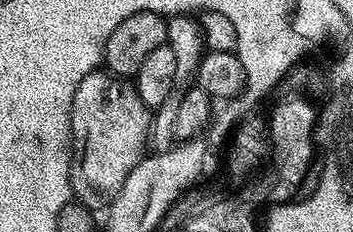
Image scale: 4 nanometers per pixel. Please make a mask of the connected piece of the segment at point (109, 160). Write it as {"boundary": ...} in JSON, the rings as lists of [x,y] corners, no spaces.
{"boundary":[[[96,71],[81,79],[71,104],[71,191],[74,200],[92,211],[110,206],[121,187],[125,187],[129,171],[133,171],[133,167],[137,167],[137,163],[145,155],[152,114],[152,110],[141,103],[134,84],[126,80],[106,71]]]}

